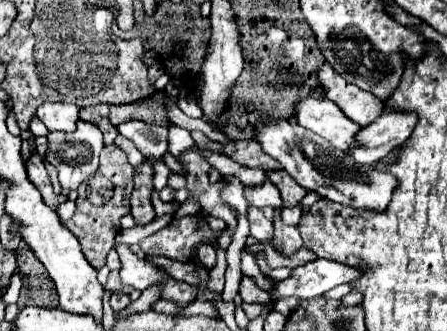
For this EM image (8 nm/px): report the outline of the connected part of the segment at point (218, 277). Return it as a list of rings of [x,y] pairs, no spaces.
[[[217,249],[217,263],[209,271],[207,288],[213,292],[222,293],[225,284],[225,271],[227,269],[226,251]]]

